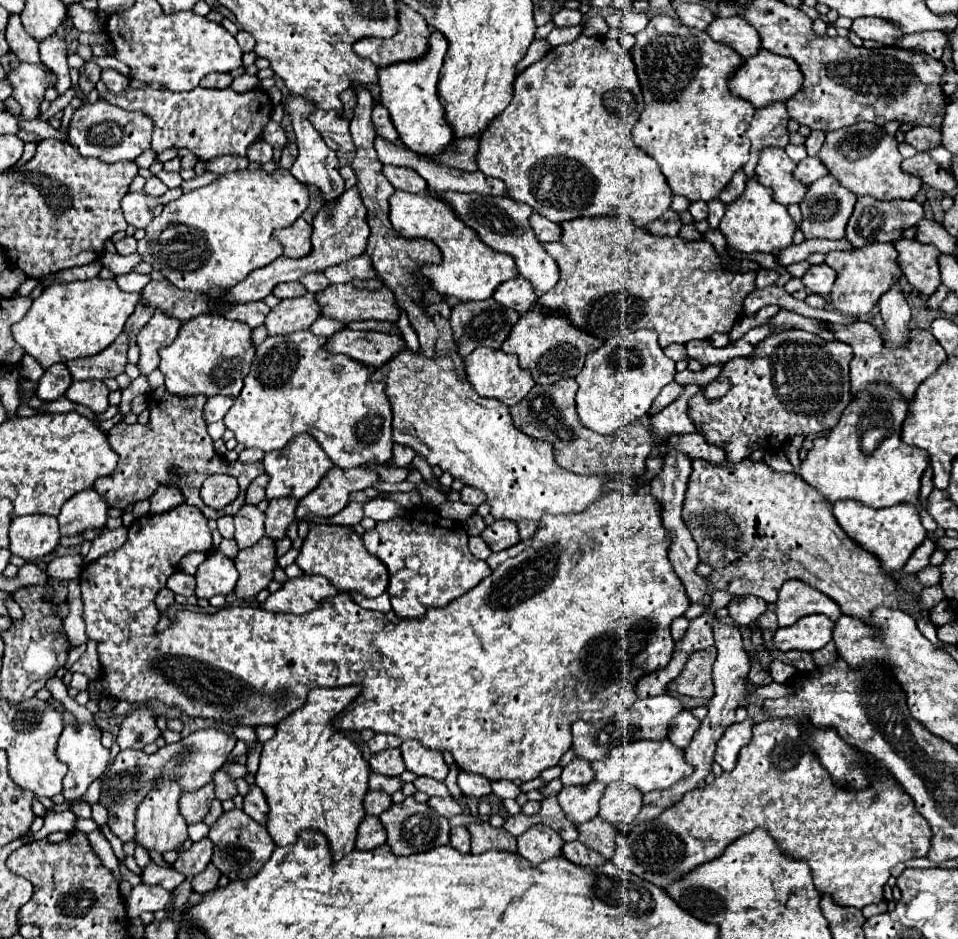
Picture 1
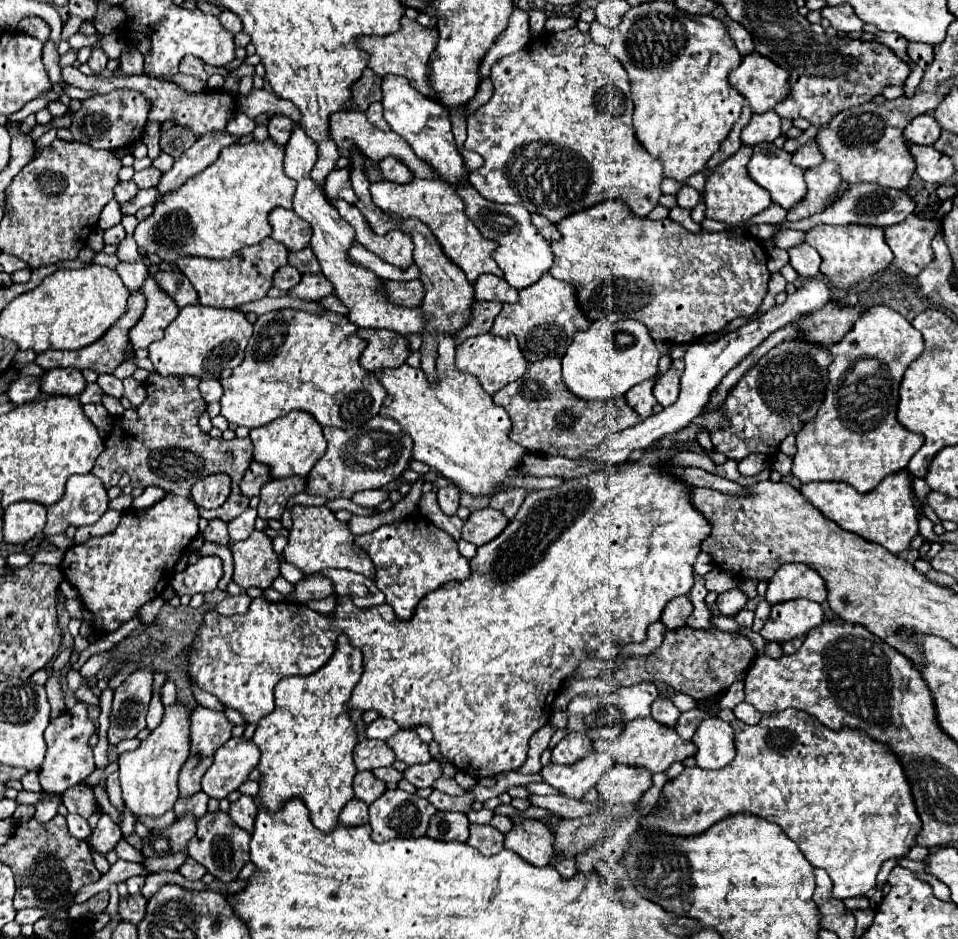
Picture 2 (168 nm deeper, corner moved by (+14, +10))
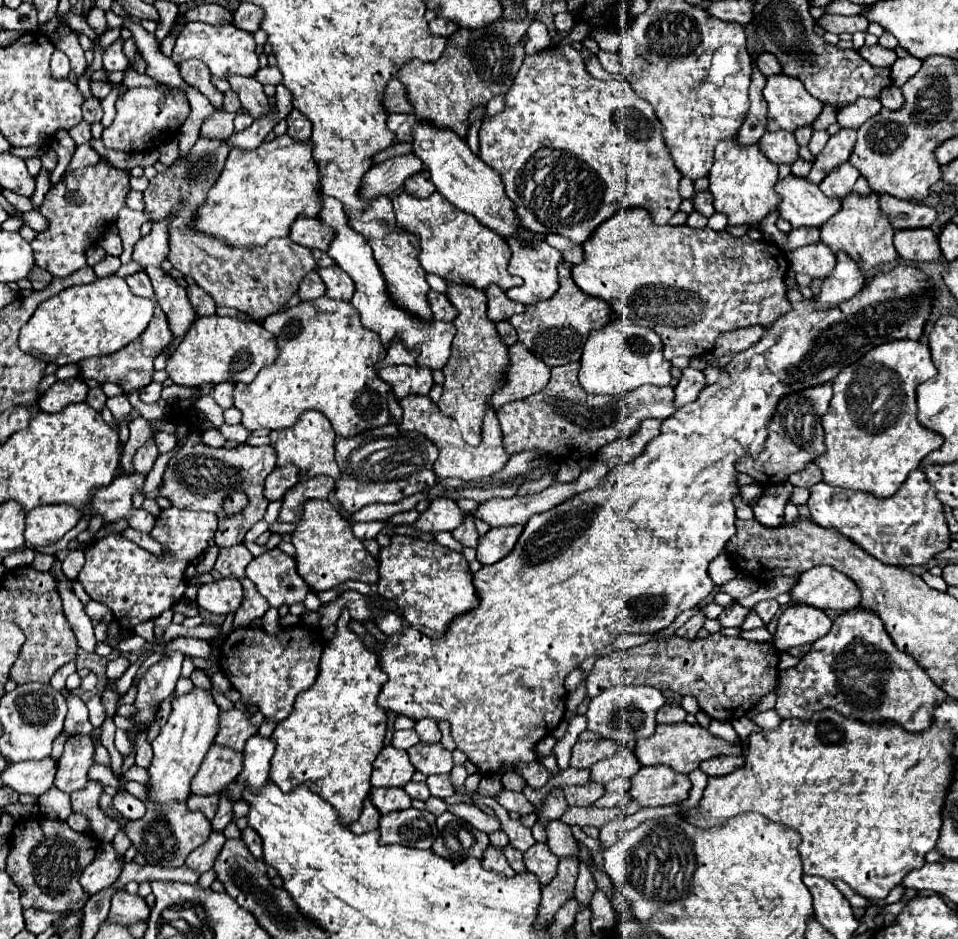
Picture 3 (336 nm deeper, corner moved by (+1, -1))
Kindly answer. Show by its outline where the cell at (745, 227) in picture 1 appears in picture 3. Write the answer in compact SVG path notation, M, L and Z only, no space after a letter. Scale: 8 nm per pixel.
M735 138L719 142L709 182L709 192L715 198L715 210L729 218L729 226L759 226L771 212L777 210L779 196L773 190L773 184L777 182L777 164L771 164L757 146L743 148Z

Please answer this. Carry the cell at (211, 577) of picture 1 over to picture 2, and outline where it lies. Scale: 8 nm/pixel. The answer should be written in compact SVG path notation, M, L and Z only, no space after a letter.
M200 557L198 563L186 567L182 573L174 573L170 585L178 595L210 593L216 589L222 579L222 561L220 557Z

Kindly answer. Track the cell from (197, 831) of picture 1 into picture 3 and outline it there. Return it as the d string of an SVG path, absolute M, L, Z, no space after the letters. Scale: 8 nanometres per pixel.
M115 794L113 806L129 820L139 820L145 816L145 804L131 794Z

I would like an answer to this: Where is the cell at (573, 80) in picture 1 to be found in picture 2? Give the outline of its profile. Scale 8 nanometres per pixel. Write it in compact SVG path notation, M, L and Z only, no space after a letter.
M576 27L568 29L568 31L560 31L560 33L546 33L544 37L538 37L534 41L530 41L522 51L514 53L514 55L506 55L500 61L496 61L492 65L490 71L490 79L494 85L494 93L490 97L490 101L486 105L482 105L480 109L476 109L470 117L468 117L468 137L464 141L464 149L476 151L484 157L484 165L476 171L470 173L470 183L472 187L482 193L484 199L494 201L494 203L514 203L514 205L522 205L526 207L530 213L538 213L548 217L550 223L558 223L562 217L568 217L572 213L584 211L586 207L592 207L600 201L606 199L622 199L638 217L646 217L656 205L658 205L658 197L662 195L660 191L660 183L664 179L664 169L662 169L662 161L654 159L636 139L634 127L632 127L632 113L634 113L634 103L632 103L632 93L630 93L630 83L628 83L628 75L622 69L620 61L614 61L614 57L610 57L610 53L606 51L606 47L596 45L588 33L580 33Z

